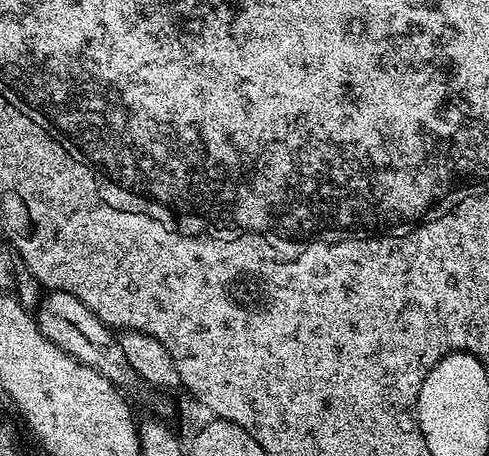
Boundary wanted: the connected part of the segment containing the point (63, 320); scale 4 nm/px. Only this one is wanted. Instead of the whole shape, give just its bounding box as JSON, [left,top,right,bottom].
[37,290,140,388]

